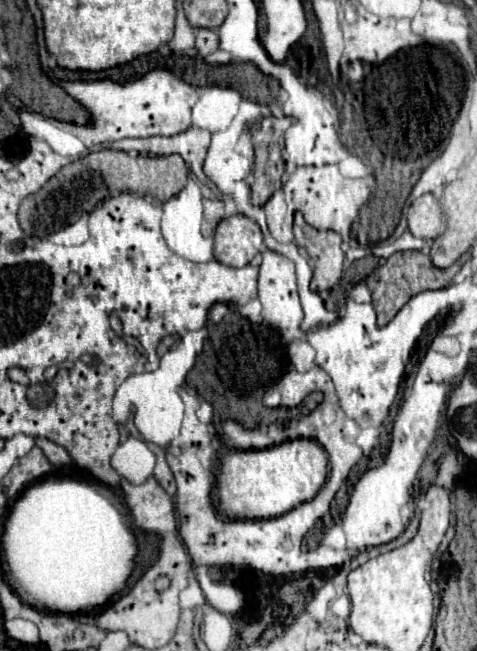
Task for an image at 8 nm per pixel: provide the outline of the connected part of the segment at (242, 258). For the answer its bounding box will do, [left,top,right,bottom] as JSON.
[214,214,262,268]

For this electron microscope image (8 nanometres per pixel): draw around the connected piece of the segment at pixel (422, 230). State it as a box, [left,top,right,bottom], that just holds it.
[408,194,444,238]

